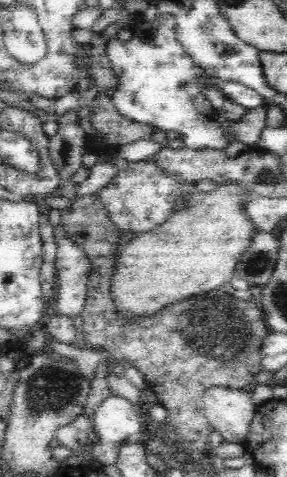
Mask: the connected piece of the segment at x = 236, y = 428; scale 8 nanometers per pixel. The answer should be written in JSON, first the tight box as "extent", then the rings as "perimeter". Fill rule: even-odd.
{"extent":[203,386,256,442],"perimeter":[[[215,386],[204,393],[203,409],[208,422],[228,442],[243,442],[249,434],[249,424],[255,415],[256,405],[250,398],[249,389],[231,389]]]}

